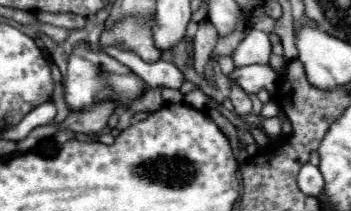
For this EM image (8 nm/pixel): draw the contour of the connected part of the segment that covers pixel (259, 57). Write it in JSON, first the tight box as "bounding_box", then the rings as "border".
{"bounding_box":[232,29,270,67],"border":[[[250,29],[246,37],[240,41],[236,51],[232,53],[234,67],[246,67],[254,63],[268,63],[270,59],[270,39],[268,33]]]}

